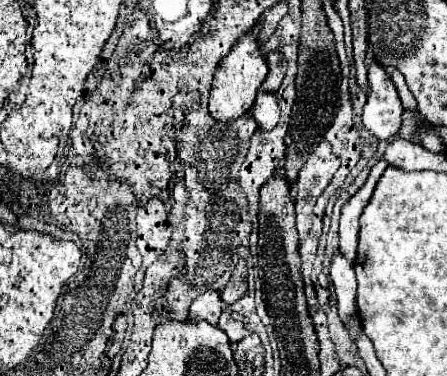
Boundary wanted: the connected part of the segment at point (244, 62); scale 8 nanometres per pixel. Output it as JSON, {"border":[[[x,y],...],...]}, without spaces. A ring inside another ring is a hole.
{"border":[[[248,31],[234,43],[230,53],[218,63],[212,89],[210,89],[210,115],[216,121],[230,121],[230,119],[238,119],[240,115],[244,115],[254,105],[256,93],[266,73],[268,73],[266,57],[260,53],[260,45],[254,33]]]}

